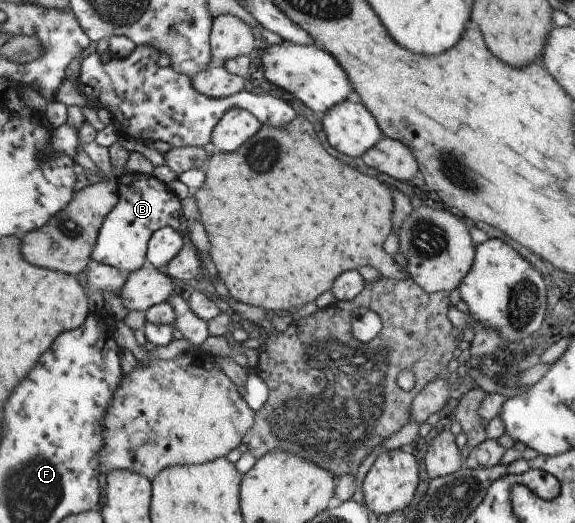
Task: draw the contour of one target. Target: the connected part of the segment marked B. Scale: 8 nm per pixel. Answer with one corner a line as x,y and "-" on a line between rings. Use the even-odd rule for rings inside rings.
124,171
116,182
118,202
100,225
90,262
110,265
127,277
144,264
147,242
152,233
162,227
177,229
178,217
182,213
180,199
168,185
152,175

